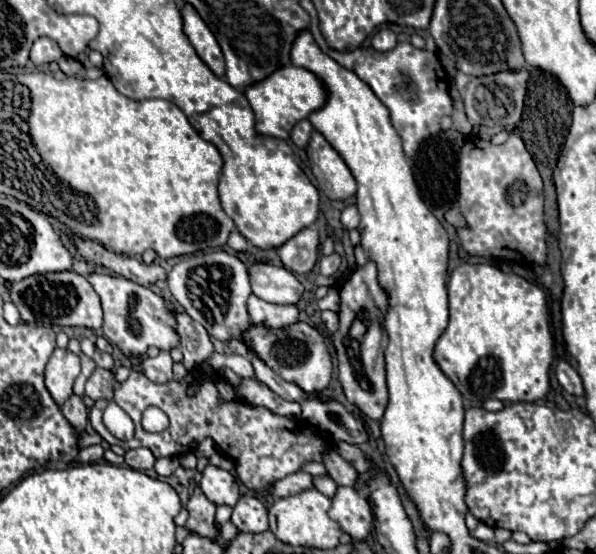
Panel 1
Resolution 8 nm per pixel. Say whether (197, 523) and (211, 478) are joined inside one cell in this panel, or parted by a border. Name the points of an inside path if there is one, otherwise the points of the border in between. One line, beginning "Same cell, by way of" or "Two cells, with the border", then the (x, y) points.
Two cells, with the border (199, 486), (199, 488), (202, 488), (204, 495), (217, 506)

